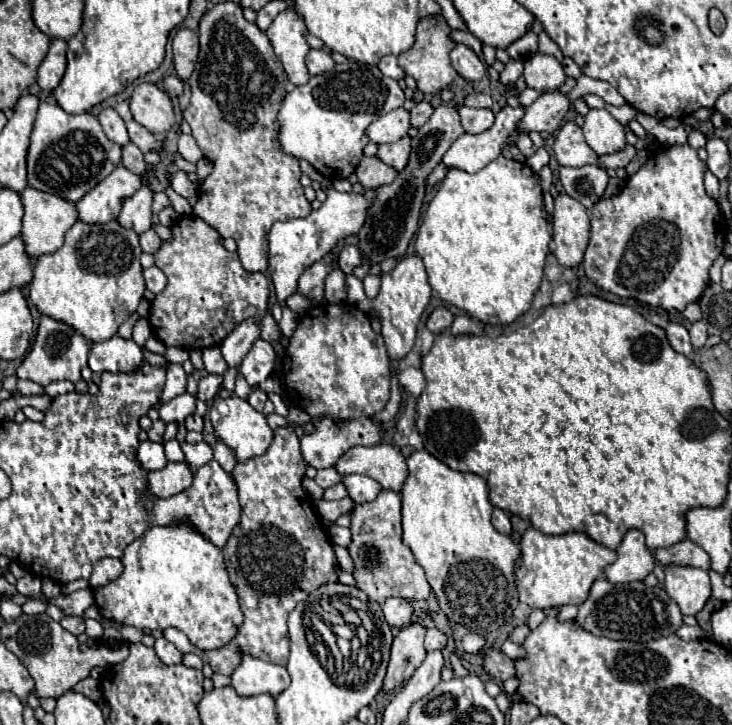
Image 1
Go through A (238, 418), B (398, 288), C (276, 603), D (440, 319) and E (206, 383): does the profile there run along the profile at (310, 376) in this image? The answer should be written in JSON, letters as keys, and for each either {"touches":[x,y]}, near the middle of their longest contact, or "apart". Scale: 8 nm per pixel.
{"A":"apart","B":{"touches":[385,346]},"C":{"touches":[301,453]},"D":"apart","E":"apart"}

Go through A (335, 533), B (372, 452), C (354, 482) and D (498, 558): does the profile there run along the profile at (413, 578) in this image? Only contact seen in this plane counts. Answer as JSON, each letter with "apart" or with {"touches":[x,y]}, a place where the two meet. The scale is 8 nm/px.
{"A":{"touches":[351,537]},"B":{"touches":[391,489]},"C":{"touches":[371,500]},"D":{"touches":[409,546]}}

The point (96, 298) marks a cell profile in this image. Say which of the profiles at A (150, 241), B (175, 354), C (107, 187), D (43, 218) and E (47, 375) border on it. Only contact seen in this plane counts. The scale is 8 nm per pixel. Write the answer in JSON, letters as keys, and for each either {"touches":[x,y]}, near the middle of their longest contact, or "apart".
{"A":{"touches":[139,244]},"B":"apart","C":{"touches":[96,223]},"D":{"touches":[61,244]},"E":{"touches":[68,325]}}

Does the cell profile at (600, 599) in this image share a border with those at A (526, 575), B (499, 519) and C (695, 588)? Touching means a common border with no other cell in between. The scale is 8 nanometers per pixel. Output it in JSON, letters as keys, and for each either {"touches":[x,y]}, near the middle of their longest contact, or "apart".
{"A":{"touches":[589,591]},"B":"apart","C":{"touches":[672,599]}}

